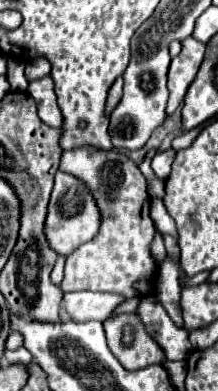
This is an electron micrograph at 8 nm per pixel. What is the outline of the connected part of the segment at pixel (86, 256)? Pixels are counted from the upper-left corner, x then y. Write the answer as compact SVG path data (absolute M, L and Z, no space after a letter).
M91 145L63 151L61 171L67 171L87 183L103 215L99 233L89 243L81 245L67 257L65 279L61 289L109 291L109 293L121 293L127 299L131 299L137 293L133 289L133 283L137 279L141 277L155 279L157 275L157 265L149 253L149 243L153 241L155 225L149 217L151 199L147 195L147 181L143 173L121 151L115 149L101 151Z

